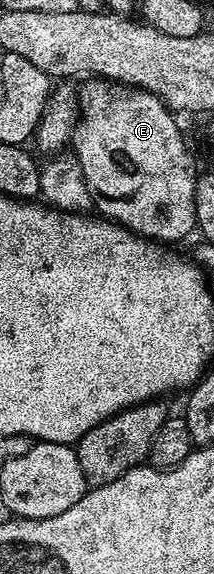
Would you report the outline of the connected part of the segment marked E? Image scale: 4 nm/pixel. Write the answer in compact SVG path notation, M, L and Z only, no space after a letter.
M108 81L85 83L88 84L81 89L80 95L78 91L80 120L72 132L70 147L86 177L86 185L95 196L95 210L135 235L176 245L179 239L197 230L194 189L198 174L196 163L188 152L188 143L176 124L177 116L156 95L138 87L113 85Z

